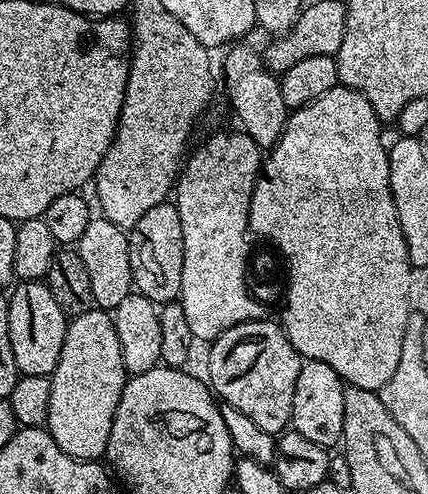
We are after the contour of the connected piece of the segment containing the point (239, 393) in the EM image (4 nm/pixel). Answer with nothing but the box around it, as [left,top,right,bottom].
[205,321,304,436]

